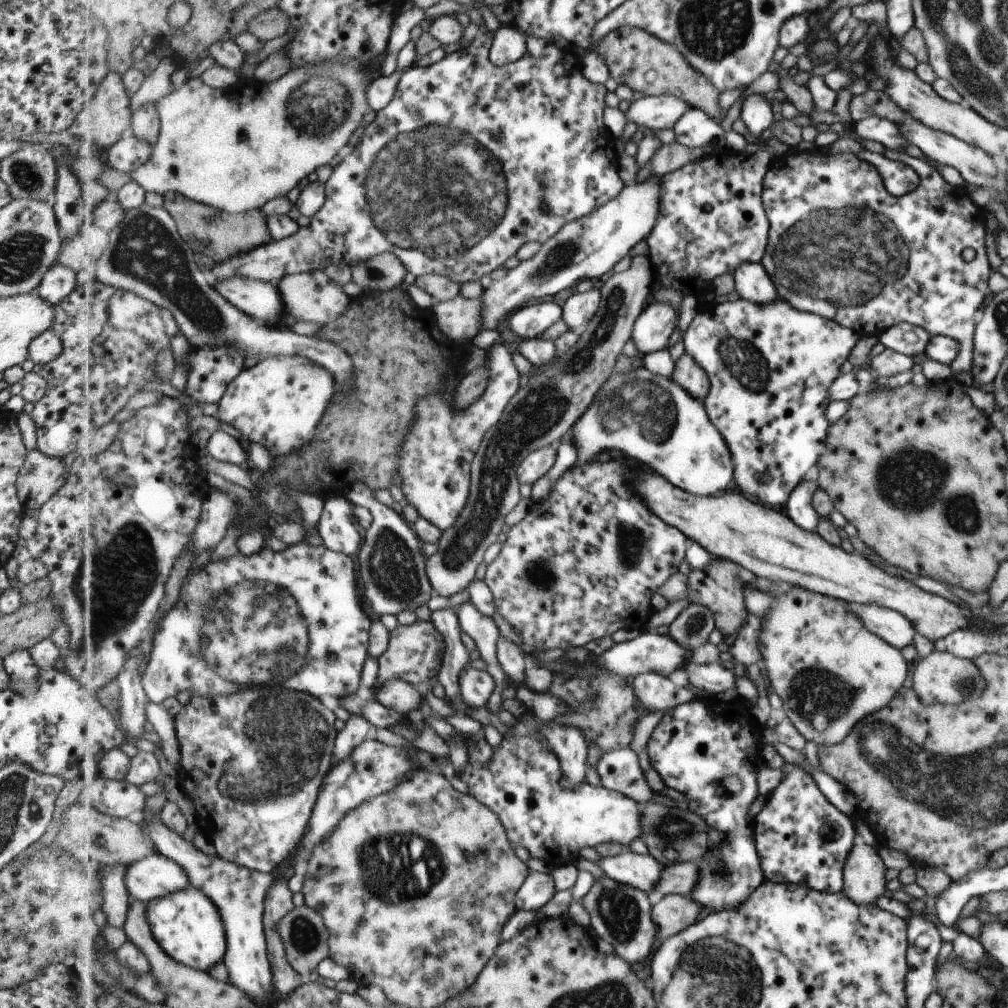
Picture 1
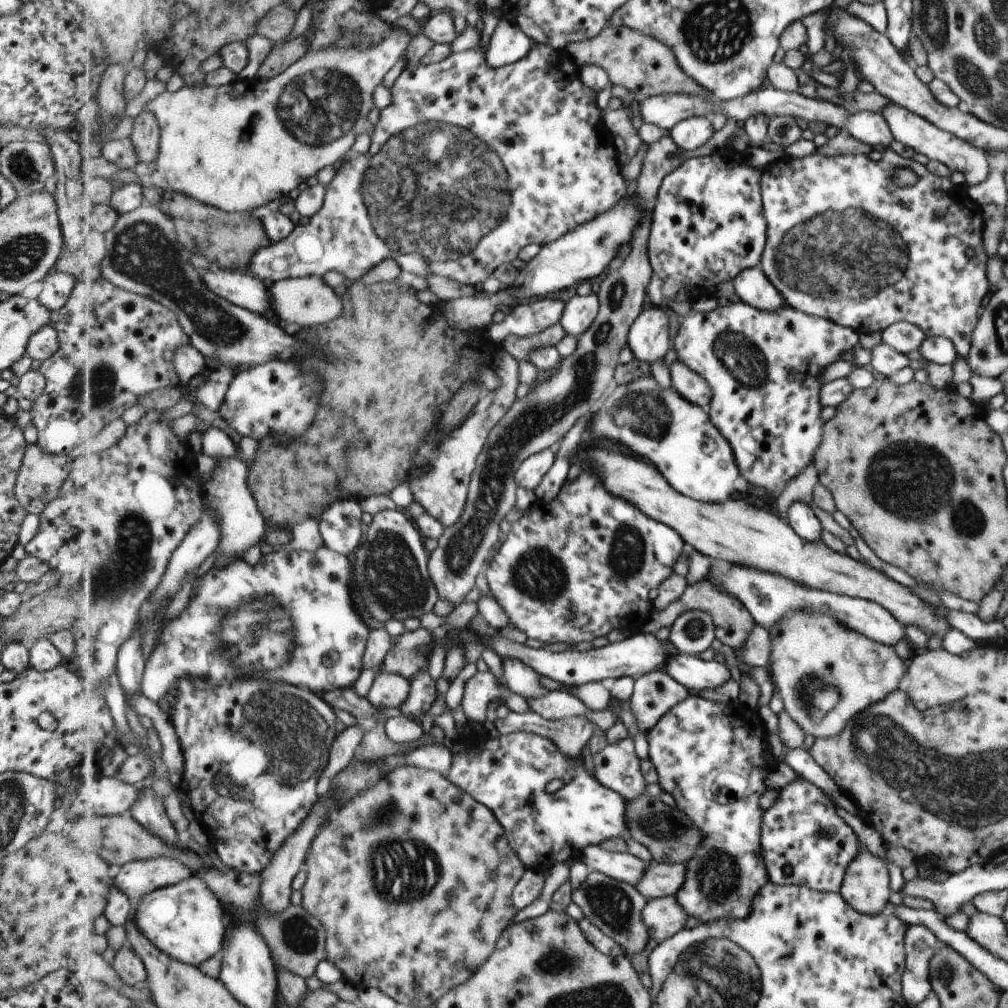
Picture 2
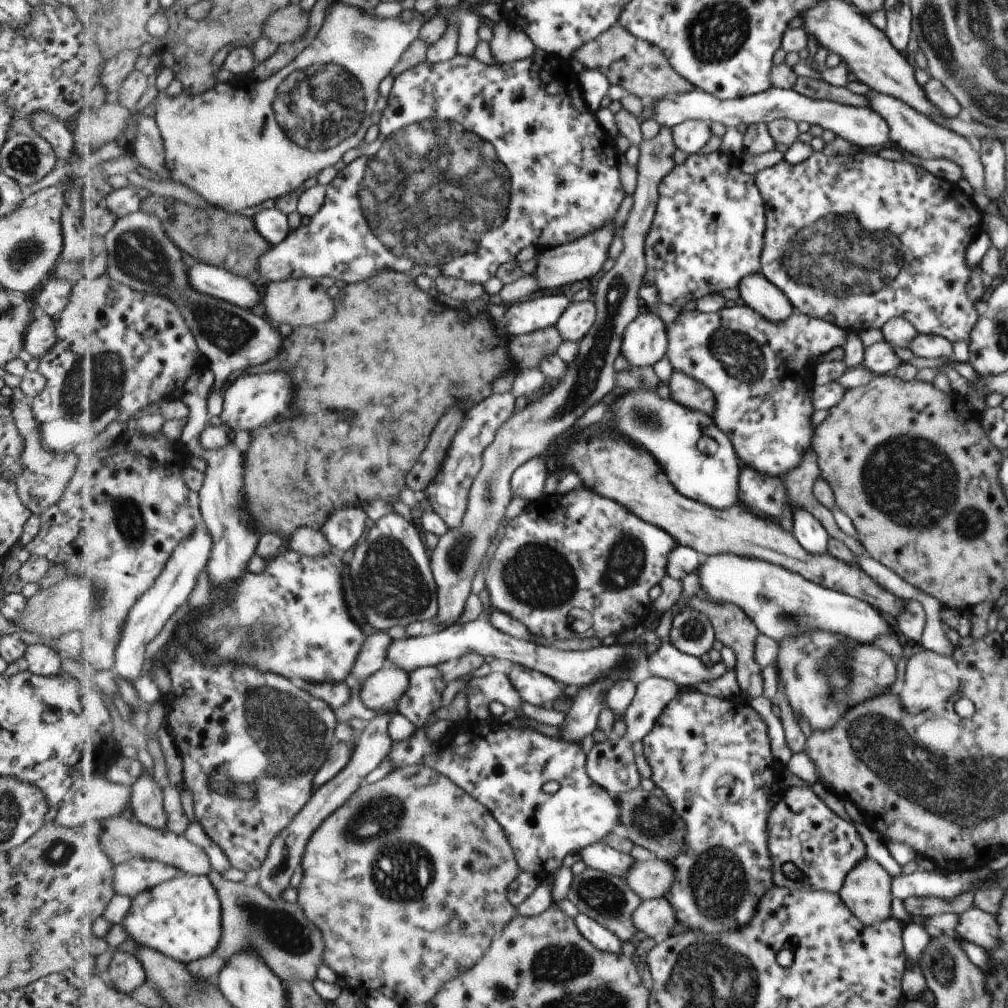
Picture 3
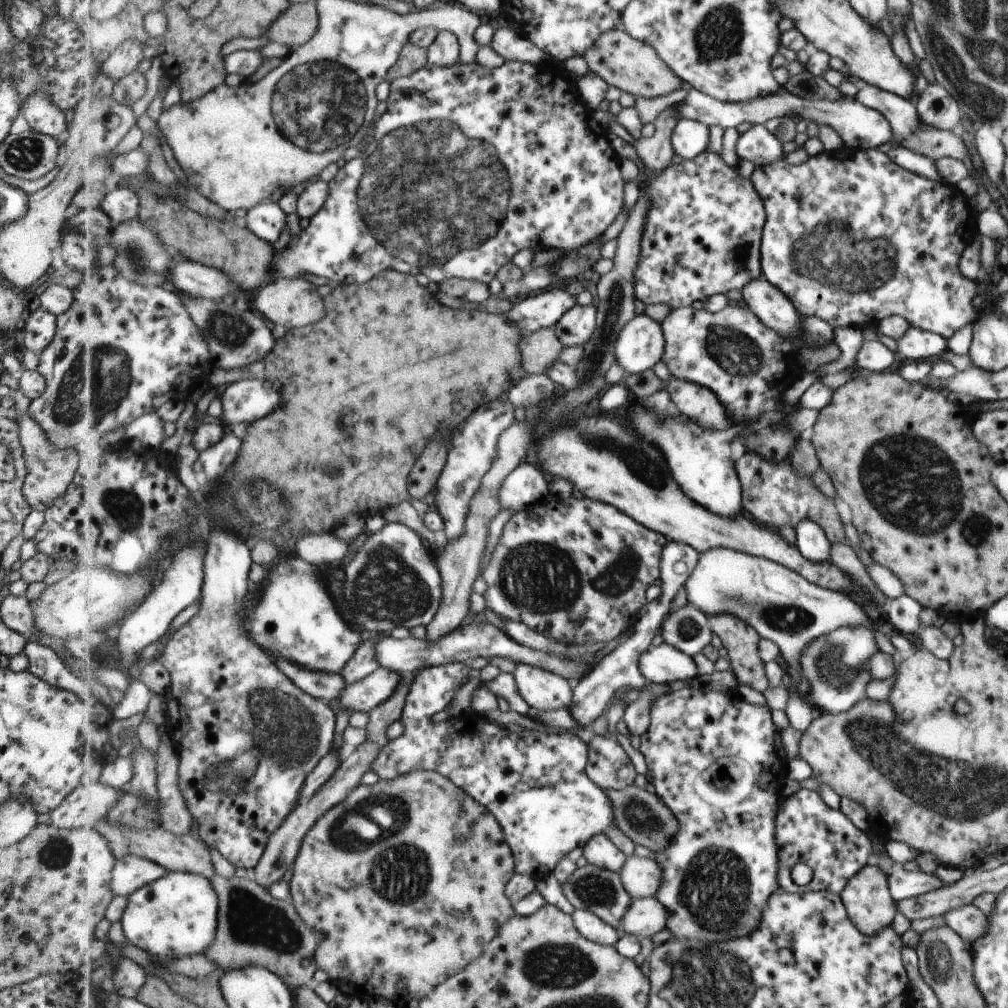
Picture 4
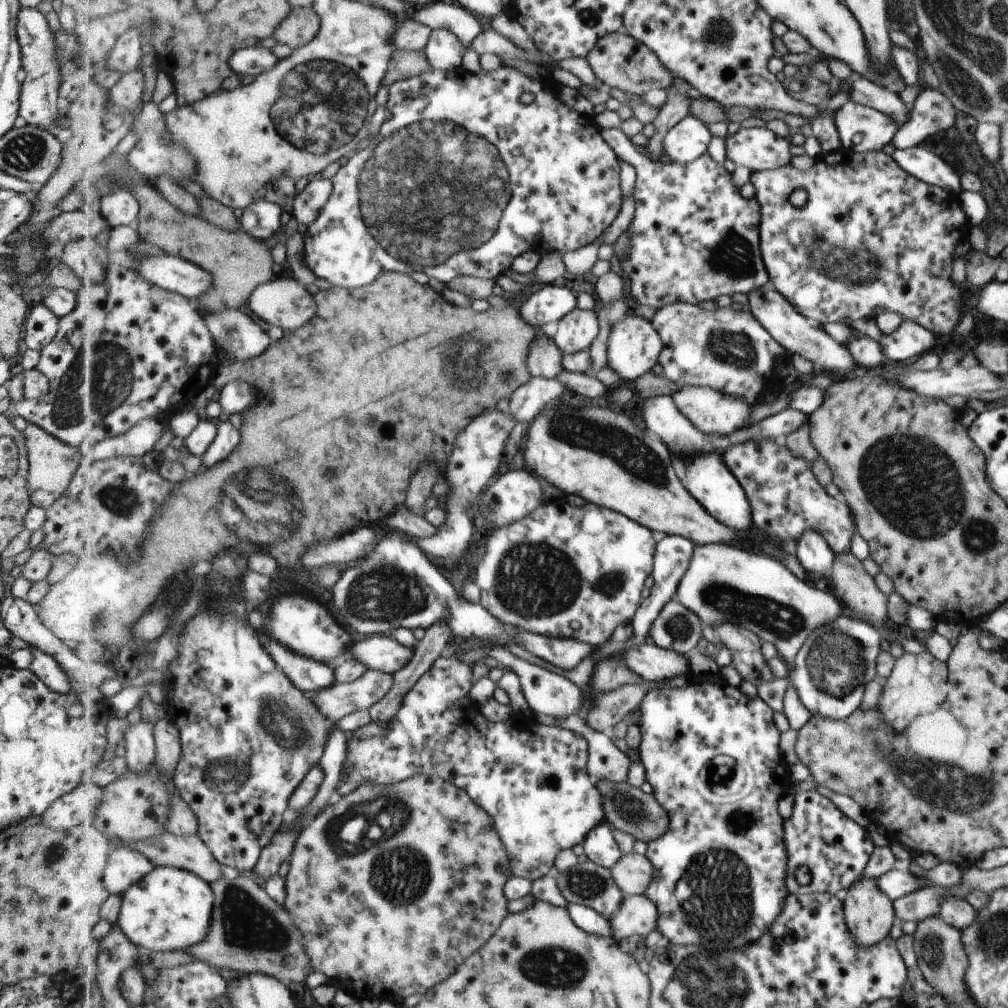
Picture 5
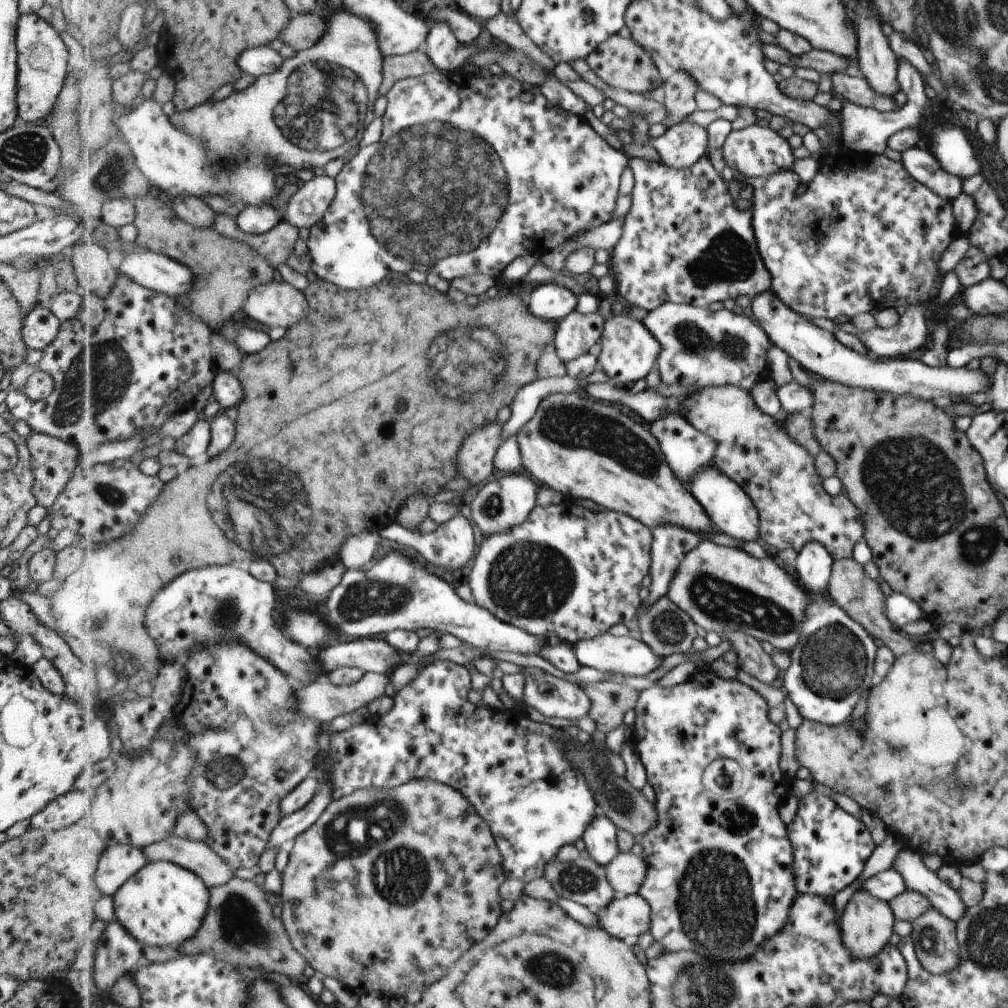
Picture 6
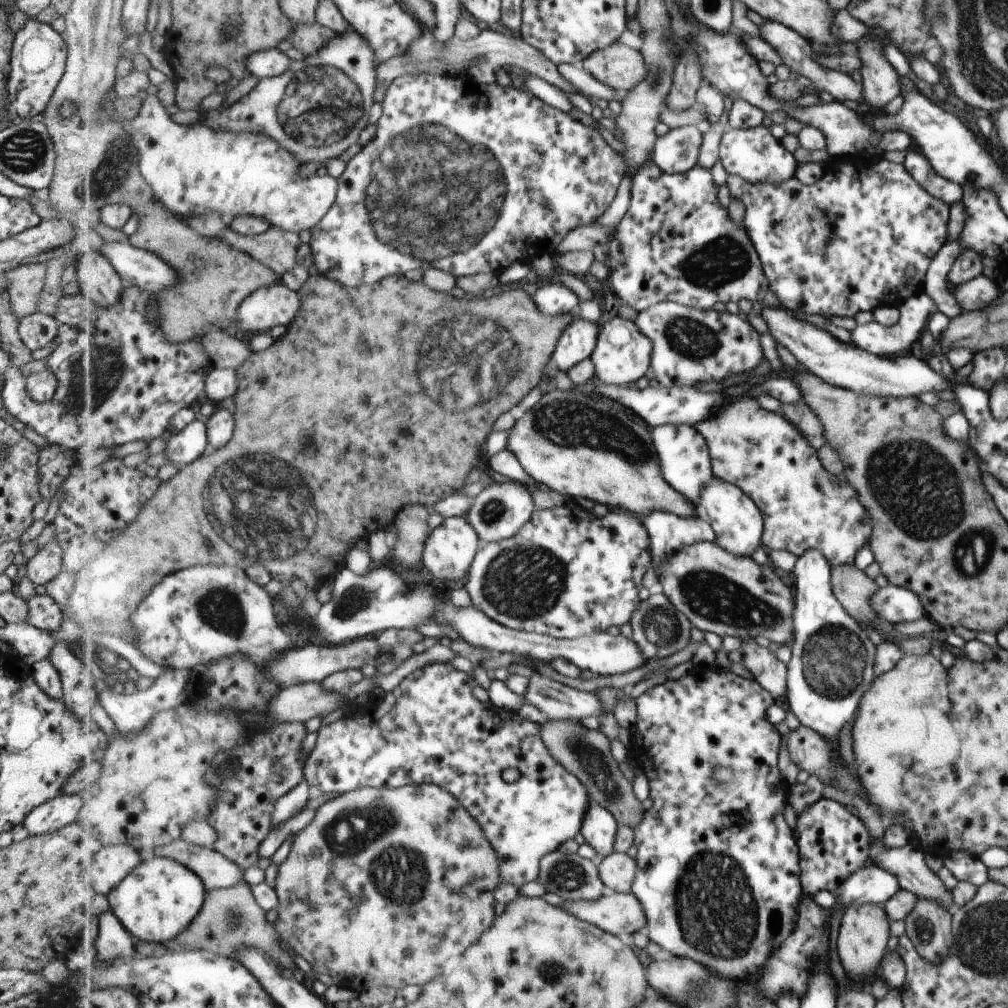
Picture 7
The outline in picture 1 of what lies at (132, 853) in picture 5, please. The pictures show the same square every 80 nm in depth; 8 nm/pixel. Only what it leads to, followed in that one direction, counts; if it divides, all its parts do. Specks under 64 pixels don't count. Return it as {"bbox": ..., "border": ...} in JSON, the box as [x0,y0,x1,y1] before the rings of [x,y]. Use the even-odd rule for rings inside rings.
{"bbox":[126,852,191,903],"border":[[[161,852],[130,865],[126,885],[133,899],[148,903],[191,886],[187,871]]]}

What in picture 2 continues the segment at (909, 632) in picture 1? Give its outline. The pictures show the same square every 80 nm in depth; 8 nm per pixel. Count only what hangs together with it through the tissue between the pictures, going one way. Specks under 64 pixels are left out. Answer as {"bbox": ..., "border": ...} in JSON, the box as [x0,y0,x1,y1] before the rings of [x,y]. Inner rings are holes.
{"bbox":[709,564,905,646],"border":[[[731,564],[728,572],[712,567],[709,577],[716,587],[730,592],[746,604],[747,610],[753,616],[754,622],[765,630],[773,629],[787,613],[821,613],[829,615],[840,625],[854,630],[856,633],[866,636],[872,641],[893,646],[897,640],[903,640],[905,628],[897,624],[897,619],[885,610],[881,605],[855,597],[833,596],[831,592],[815,592],[815,590],[804,587],[801,583],[787,579],[785,576],[771,574],[770,571],[759,571],[758,568],[751,568],[745,564]]]}

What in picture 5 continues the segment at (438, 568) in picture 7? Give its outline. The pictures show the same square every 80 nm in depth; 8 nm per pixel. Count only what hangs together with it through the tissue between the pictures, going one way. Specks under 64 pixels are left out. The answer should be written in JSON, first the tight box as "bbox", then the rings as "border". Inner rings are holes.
{"bbox":[413,407,516,563],"border":[[[495,407],[475,417],[466,429],[458,434],[453,453],[450,454],[448,465],[443,473],[445,481],[450,485],[450,491],[442,501],[447,508],[447,520],[432,537],[426,539],[413,537],[418,545],[427,551],[427,554],[435,557],[441,563],[449,561],[458,563],[462,556],[468,553],[469,546],[473,542],[475,526],[473,526],[472,518],[469,518],[467,514],[467,508],[473,502],[480,500],[481,494],[502,471],[501,461],[504,458],[508,438],[515,430],[515,424],[516,420],[510,411],[501,412]]]}

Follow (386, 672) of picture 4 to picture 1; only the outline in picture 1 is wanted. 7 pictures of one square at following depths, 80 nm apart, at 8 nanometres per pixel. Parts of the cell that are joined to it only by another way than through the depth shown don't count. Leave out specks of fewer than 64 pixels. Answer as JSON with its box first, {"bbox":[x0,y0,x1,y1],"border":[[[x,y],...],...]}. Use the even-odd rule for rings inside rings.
{"bbox":[375,679,424,715],"border":[[[397,679],[386,683],[381,689],[375,689],[375,700],[406,715],[421,706],[424,691],[422,687],[416,687],[407,680]]]}

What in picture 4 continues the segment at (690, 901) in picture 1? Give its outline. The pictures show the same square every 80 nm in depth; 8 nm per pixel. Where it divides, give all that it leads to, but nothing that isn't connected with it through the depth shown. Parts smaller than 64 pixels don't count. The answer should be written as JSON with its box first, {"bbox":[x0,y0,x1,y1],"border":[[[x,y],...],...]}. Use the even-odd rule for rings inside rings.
{"bbox":[621,896,668,939],"border":[[[655,896],[634,899],[631,908],[624,916],[624,926],[621,930],[639,939],[646,936],[651,938],[665,928],[668,928],[668,910]]]}

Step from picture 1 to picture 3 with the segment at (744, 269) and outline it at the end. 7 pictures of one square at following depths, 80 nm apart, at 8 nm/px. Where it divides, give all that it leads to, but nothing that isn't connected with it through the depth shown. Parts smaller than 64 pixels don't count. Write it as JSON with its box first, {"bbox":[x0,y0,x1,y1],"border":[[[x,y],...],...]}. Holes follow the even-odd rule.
{"bbox":[738,273,793,321],"border":[[[761,273],[747,274],[738,284],[740,295],[748,307],[772,321],[784,321],[793,312],[785,295]]]}

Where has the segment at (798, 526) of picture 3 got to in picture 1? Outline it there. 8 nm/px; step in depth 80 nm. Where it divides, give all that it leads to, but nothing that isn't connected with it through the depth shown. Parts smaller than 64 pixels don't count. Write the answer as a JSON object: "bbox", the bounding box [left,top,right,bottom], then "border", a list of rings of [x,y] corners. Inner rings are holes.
{"bbox":[781,474,819,532],"border":[[[810,474],[798,482],[797,488],[789,494],[789,500],[781,509],[797,526],[811,532],[819,518],[811,506],[811,497],[816,490],[817,484],[813,474]]]}

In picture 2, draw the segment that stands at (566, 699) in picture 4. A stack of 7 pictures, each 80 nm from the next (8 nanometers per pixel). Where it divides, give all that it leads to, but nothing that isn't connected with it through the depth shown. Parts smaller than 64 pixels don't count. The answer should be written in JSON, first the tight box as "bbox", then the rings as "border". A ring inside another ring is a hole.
{"bbox":[504,657,547,697],"border":[[[507,657],[504,662],[504,675],[508,690],[516,695],[527,697],[543,696],[547,690],[539,682],[539,673],[519,659]]]}

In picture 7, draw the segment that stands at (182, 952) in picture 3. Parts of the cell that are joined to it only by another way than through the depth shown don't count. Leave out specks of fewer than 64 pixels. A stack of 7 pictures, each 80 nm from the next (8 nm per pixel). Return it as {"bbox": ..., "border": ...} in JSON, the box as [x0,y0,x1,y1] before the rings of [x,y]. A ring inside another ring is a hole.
{"bbox":[108,856,205,944],"border":[[[154,856],[137,866],[108,897],[116,917],[137,940],[165,944],[185,933],[202,912],[205,890],[203,879],[190,867],[175,859]]]}

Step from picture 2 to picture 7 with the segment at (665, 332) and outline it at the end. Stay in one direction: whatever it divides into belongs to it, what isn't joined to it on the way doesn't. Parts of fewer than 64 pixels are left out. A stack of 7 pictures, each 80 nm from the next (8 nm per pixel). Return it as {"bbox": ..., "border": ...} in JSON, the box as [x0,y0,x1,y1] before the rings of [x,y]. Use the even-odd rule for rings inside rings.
{"bbox":[592,316,654,385],"border":[[[621,316],[613,317],[601,328],[598,345],[592,354],[597,378],[605,385],[633,385],[639,378],[650,376],[654,356],[654,342],[635,321]]]}

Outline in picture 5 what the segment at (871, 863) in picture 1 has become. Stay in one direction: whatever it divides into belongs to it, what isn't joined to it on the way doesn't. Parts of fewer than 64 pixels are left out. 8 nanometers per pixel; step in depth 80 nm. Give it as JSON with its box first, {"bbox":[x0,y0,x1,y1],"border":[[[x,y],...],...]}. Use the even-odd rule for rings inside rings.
{"bbox":[842,877,894,947],"border":[[[859,877],[843,896],[842,906],[845,923],[854,938],[862,947],[878,943],[887,936],[893,922],[894,905],[890,898],[878,887],[877,879]]]}

